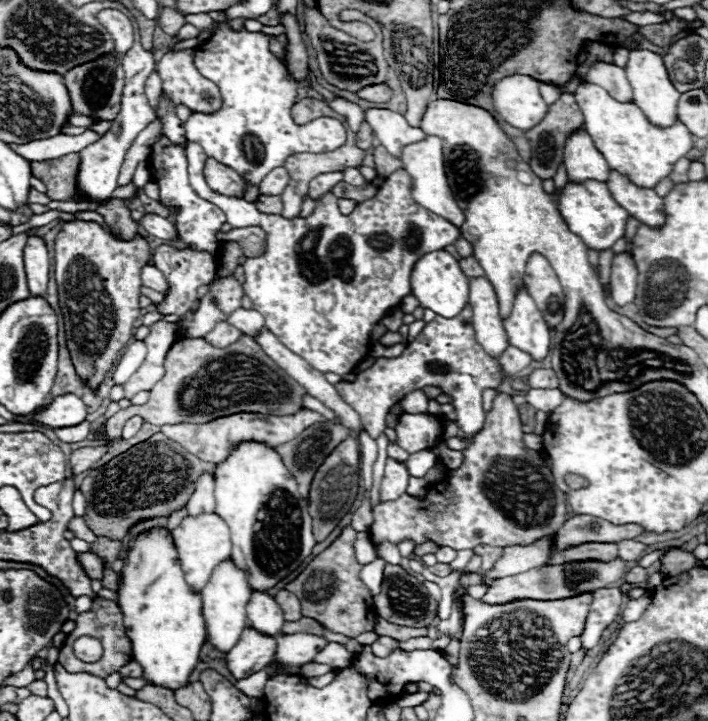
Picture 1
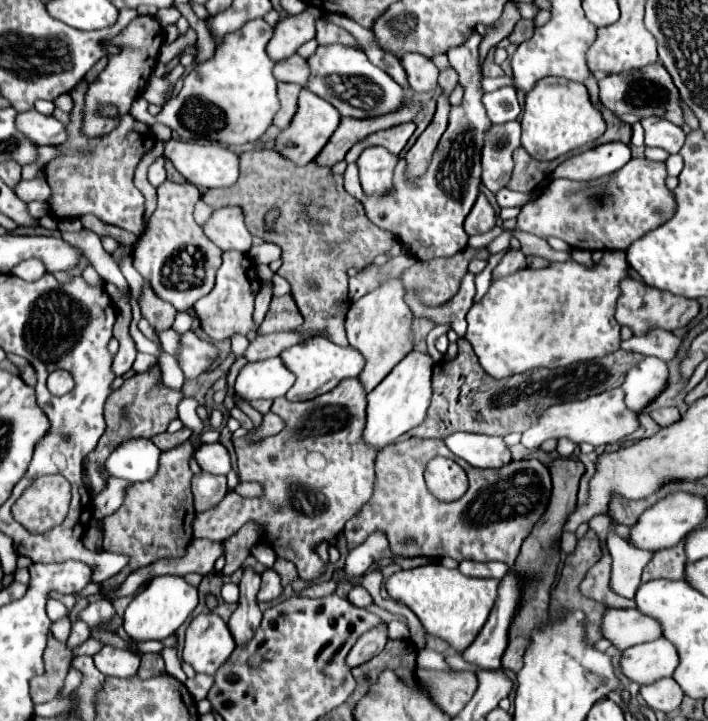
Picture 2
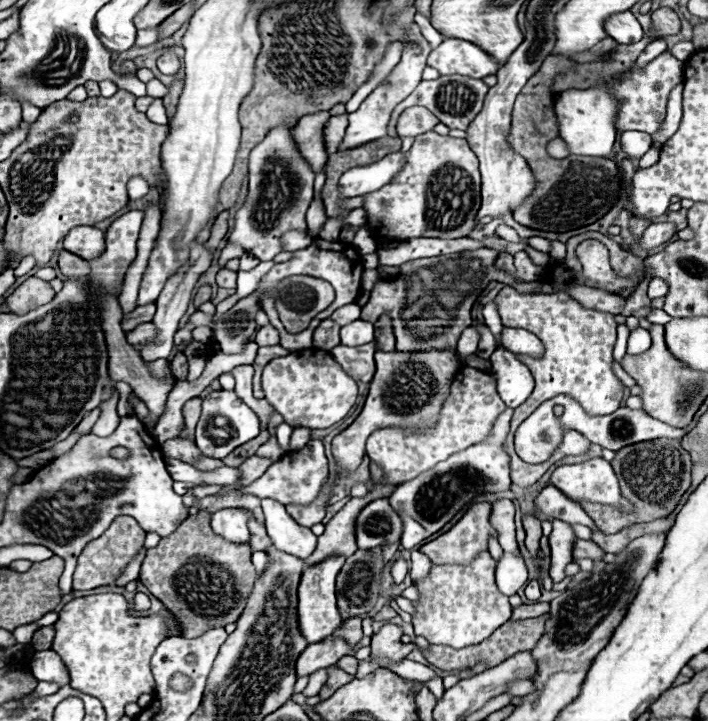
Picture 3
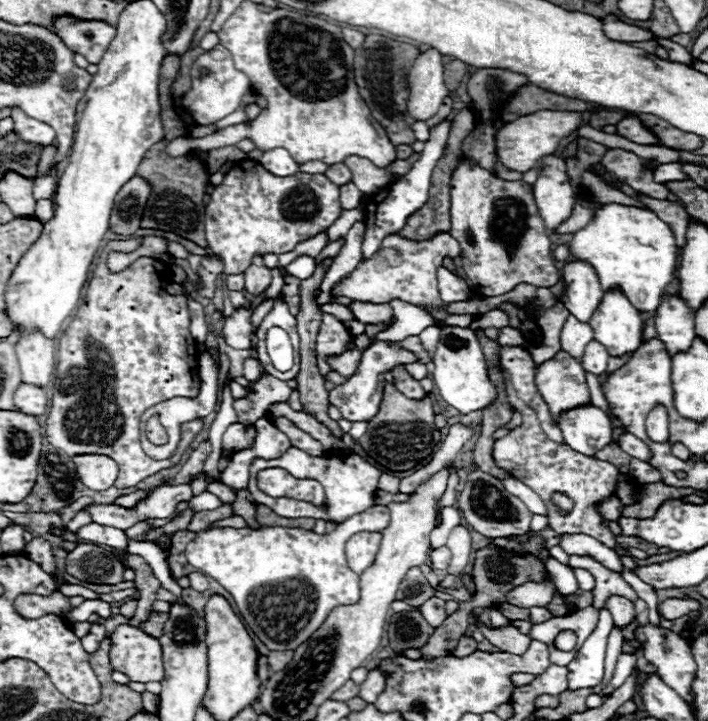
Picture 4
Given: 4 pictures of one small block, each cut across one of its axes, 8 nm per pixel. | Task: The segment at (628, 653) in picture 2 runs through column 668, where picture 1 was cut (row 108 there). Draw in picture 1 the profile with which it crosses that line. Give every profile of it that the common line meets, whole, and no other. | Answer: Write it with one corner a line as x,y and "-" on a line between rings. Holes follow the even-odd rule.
632,50
624,70
626,70
628,82
632,84
632,90
634,90
634,102
642,108
646,118
656,126
674,124
674,120
678,118
676,104
678,104
680,92
674,88
674,84
668,78
664,58
660,54
656,54
656,52
650,52
650,50

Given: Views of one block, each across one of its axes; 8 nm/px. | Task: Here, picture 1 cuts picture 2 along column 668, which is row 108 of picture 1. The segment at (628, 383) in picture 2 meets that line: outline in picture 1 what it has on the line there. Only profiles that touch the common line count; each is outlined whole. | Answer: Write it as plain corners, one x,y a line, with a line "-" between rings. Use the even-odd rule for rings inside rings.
372,108
372,110
366,110
364,116
366,116
366,122
372,126
374,136
378,138
378,142
394,158
400,158
404,146
420,142
422,138
426,138
426,134
422,134
420,128
408,126
404,116
396,114
392,110
376,110
376,108

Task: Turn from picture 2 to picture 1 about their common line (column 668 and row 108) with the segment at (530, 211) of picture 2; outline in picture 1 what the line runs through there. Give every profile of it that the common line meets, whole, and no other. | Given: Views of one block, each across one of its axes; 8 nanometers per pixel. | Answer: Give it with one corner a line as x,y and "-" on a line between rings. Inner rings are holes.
194,50
168,52
156,64
156,70
174,104
186,104
192,112
210,114
222,106
222,98
218,86
200,76
192,58

